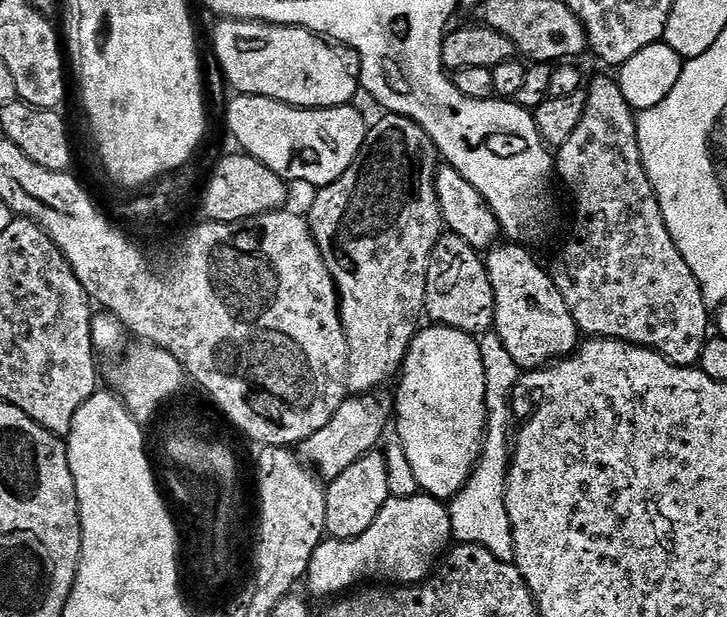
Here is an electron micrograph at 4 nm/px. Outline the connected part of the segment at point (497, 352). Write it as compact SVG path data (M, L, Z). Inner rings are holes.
M489 330L479 337L480 349L482 350L482 362L486 366L486 406L488 407L488 431L484 433L484 449L480 452L480 460L476 464L476 468L470 474L470 478L466 482L466 486L462 489L457 496L452 497L448 504L448 513L450 514L450 526L452 527L452 539L456 544L477 544L486 550L490 550L490 554L494 554L499 560L507 560L509 562L515 561L516 555L514 554L514 534L510 526L510 514L506 514L506 482L508 481L508 466L512 462L513 445L510 443L510 432L508 436L508 399L512 396L512 387L517 387L518 381L522 375L522 370L514 362L514 358L510 358L506 346L502 346L502 338L496 335L495 331Z

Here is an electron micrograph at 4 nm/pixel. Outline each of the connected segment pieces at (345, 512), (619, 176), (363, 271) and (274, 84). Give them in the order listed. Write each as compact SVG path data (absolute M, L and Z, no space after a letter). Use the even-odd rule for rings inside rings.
M380 450L367 452L354 466L342 470L338 478L334 478L326 488L326 526L325 533L333 540L349 540L358 538L366 530L370 530L370 522L378 518L384 503L390 498L386 486L386 462Z
M608 76L594 77L592 85L587 85L586 91L588 97L582 122L554 156L554 172L559 183L561 180L568 187L569 194L576 196L576 221L572 224L572 233L569 234L568 241L561 246L560 253L553 258L552 264L550 263L552 281L558 286L562 298L566 298L566 306L570 306L570 314L585 337L625 340L627 344L637 344L639 348L650 348L660 353L672 364L695 365L700 359L704 343L710 338L710 309L704 302L700 284L694 278L690 266L686 266L686 258L682 258L678 246L674 246L674 238L670 238L670 230L666 230L666 222L662 218L662 210L658 206L658 198L646 174L646 166L642 162L642 154L638 146L637 113L628 105L626 98L622 98L620 85L613 77L612 80Z
M384 114L381 117L377 124L373 123L369 127L366 142L362 146L358 158L354 158L350 170L346 170L346 174L342 174L342 178L338 178L334 183L319 189L315 193L316 197L312 200L312 209L306 212L308 225L314 234L314 242L320 247L320 253L324 256L326 266L336 283L336 292L340 296L340 317L342 318L342 326L346 330L346 342L348 343L348 386L356 394L372 394L380 390L376 388L382 387L383 384L390 383L389 385L391 385L403 369L410 342L420 331L422 321L426 316L424 311L426 274L430 270L430 258L434 246L440 240L442 229L445 227L444 215L440 212L440 203L436 193L438 153L430 134L426 134L426 130L422 130L422 126L418 126L413 120L405 116Z
M224 18L212 32L212 44L216 47L216 60L224 76L245 96L265 96L295 108L343 108L351 105L358 92L358 76L348 69L348 64L335 52L327 39L306 28L294 28L291 24L265 24L258 20L234 20Z

